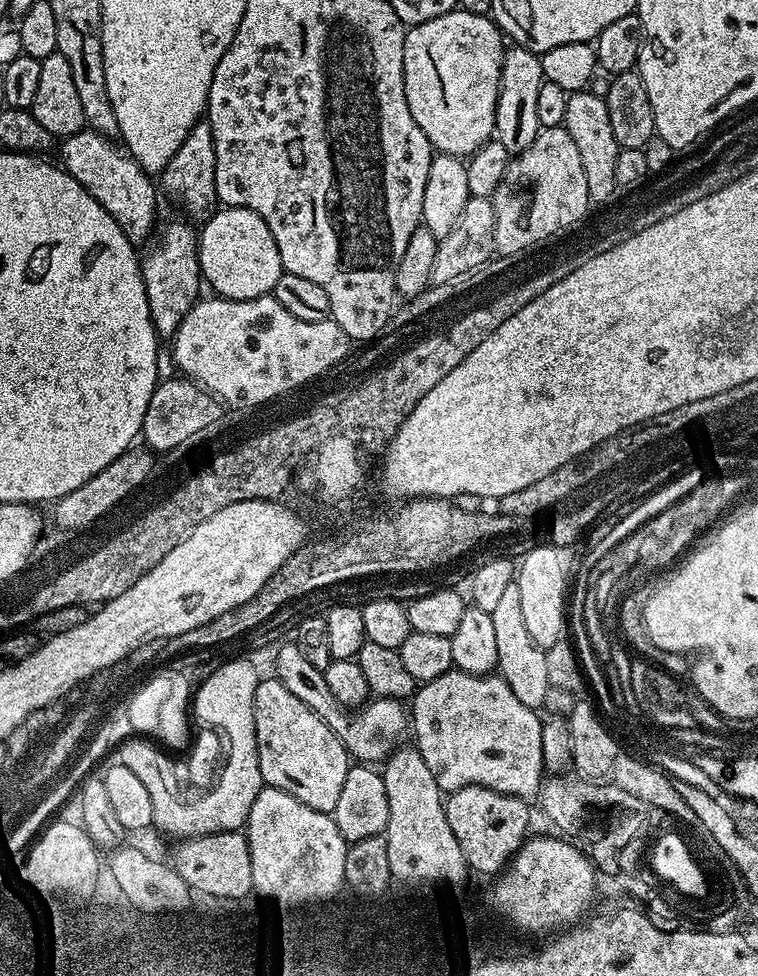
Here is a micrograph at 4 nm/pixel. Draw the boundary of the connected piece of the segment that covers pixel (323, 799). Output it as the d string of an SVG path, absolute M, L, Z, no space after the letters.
M275 678L261 679L254 690L254 722L258 766L265 785L286 790L286 794L310 806L310 810L332 813L338 806L342 782L346 782L350 767L348 751L334 730L330 730L330 726L306 706L306 702L294 698L284 683Z

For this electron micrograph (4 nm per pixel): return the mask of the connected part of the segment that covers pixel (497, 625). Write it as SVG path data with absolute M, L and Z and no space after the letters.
M515 582L506 586L506 590L502 590L491 615L498 646L498 675L506 682L506 686L510 686L510 690L514 690L522 706L543 709L542 706L547 702L551 689L549 673L546 671L546 652L534 642L534 638L530 638L526 630L526 618L522 614L522 597L518 594Z

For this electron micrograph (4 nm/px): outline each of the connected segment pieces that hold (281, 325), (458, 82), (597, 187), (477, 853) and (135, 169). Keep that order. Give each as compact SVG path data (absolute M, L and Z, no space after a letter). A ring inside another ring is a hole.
M213 295L211 299L201 298L196 301L196 305L190 310L190 314L186 314L182 318L182 326L178 326L176 335L171 337L170 344L172 344L172 360L184 371L181 373L187 379L199 384L201 388L211 392L221 405L228 407L229 404L232 408L256 408L259 404L266 403L267 400L281 398L284 388L297 384L297 381L304 380L304 377L321 376L324 371L330 369L330 366L334 366L336 362L349 355L350 341L347 334L342 330L342 326L335 324L331 318L318 322L306 322L302 318L294 318L294 314L290 314L290 310L286 310L286 306L282 306L282 302L278 302L275 295L259 296L253 300L226 300L222 296Z
M460 11L413 24L405 31L404 89L410 114L433 149L446 156L467 158L493 139L496 130L506 37L487 15Z
M591 90L571 93L566 102L566 118L562 127L570 134L574 146L578 146L578 154L582 158L582 170L586 173L589 201L593 205L606 203L618 192L614 170L621 146L614 138L614 130L610 126L610 110L606 110L603 95Z
M481 784L447 793L444 802L446 822L450 822L450 830L454 830L454 838L458 838L458 846L462 846L462 854L466 854L466 862L473 873L485 872L492 878L510 864L530 832L528 807L517 796L490 790Z
M98 131L76 132L72 136L63 137L59 144L61 160L59 163L64 171L70 173L95 198L98 206L102 206L102 210L106 210L106 214L110 214L114 222L118 222L122 234L126 234L126 238L133 246L141 246L140 244L144 243L147 245L158 224L158 219L156 220L158 188L153 177L145 172L144 167L133 156L128 155L115 139L106 137Z

